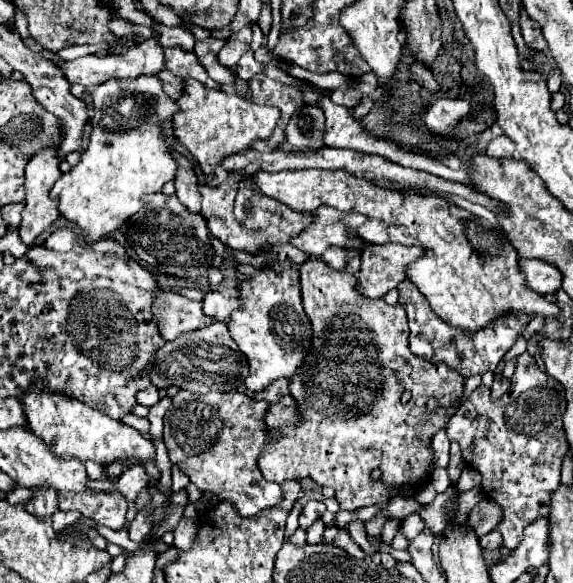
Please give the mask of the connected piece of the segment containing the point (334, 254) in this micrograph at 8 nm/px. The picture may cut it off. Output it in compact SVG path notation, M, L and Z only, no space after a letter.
M329 247L327 253L323 253L319 259L321 259L325 265L331 265L331 267L337 269L337 271L345 271L347 255L349 255L347 249L341 249L341 247Z

